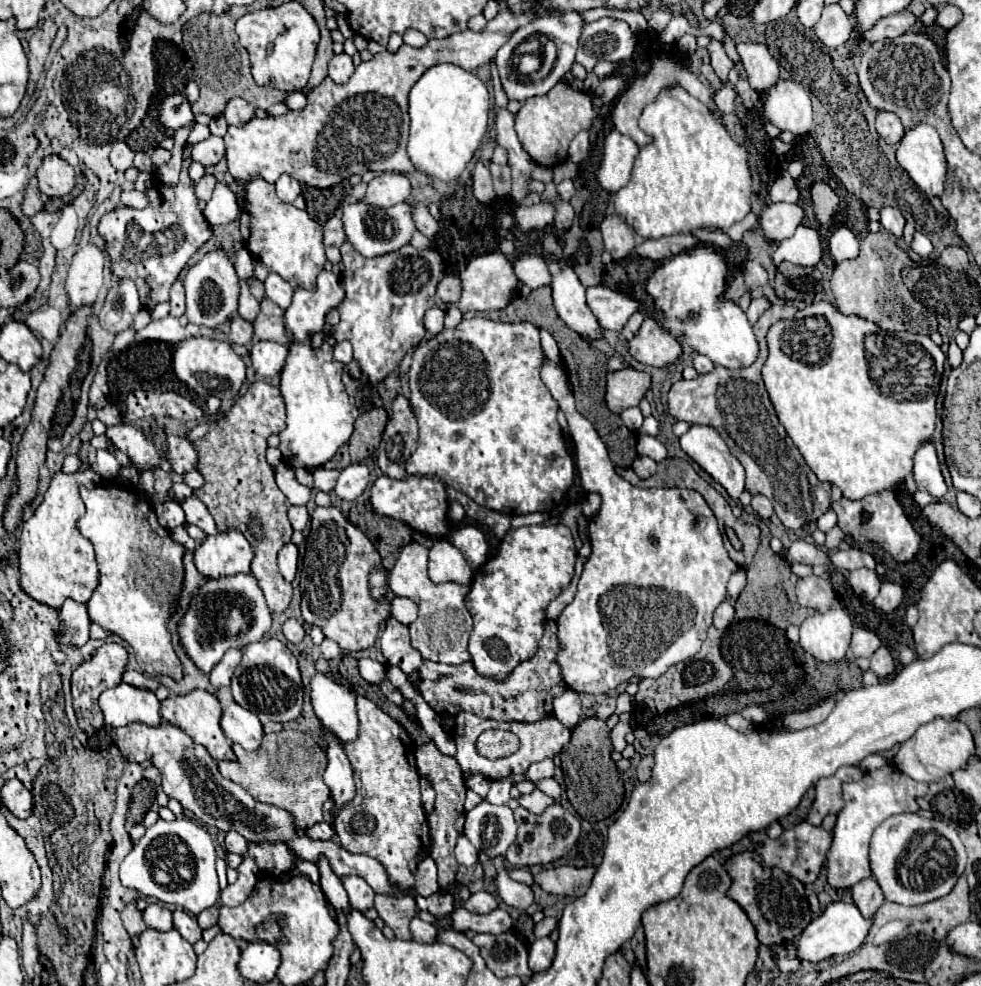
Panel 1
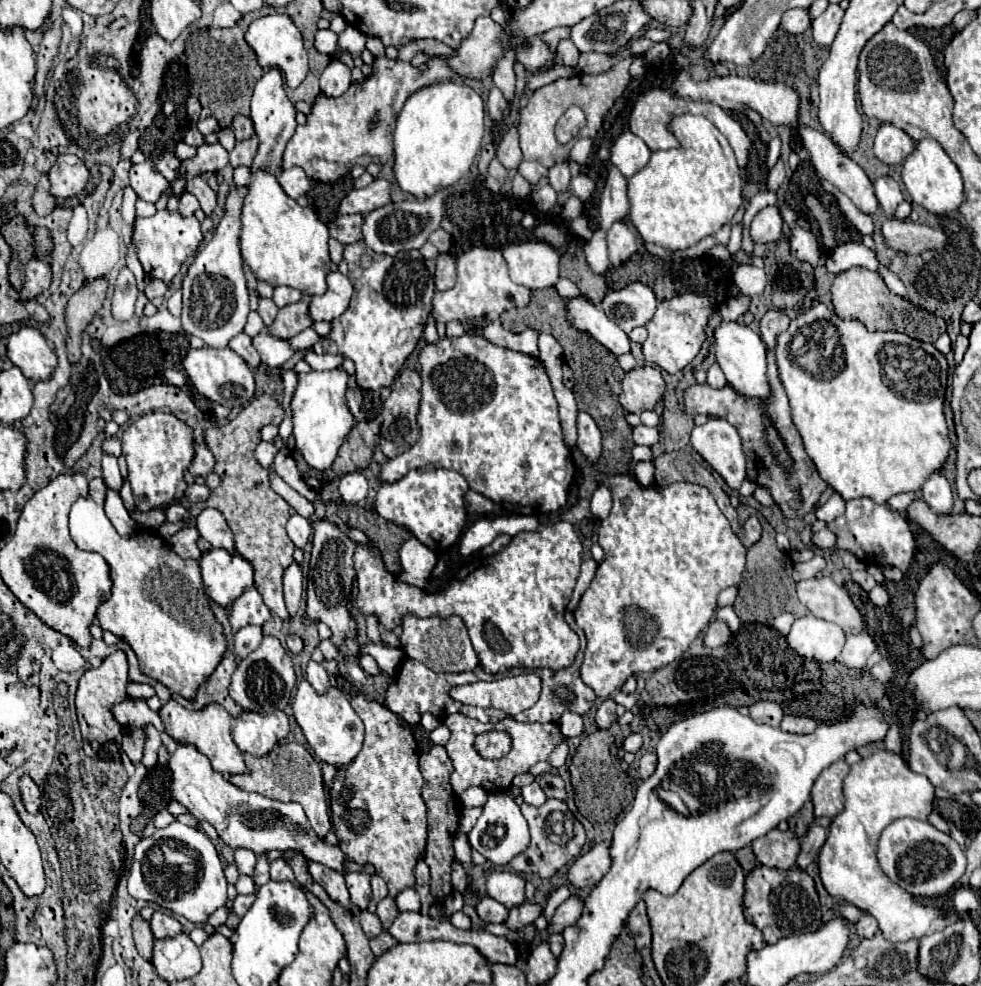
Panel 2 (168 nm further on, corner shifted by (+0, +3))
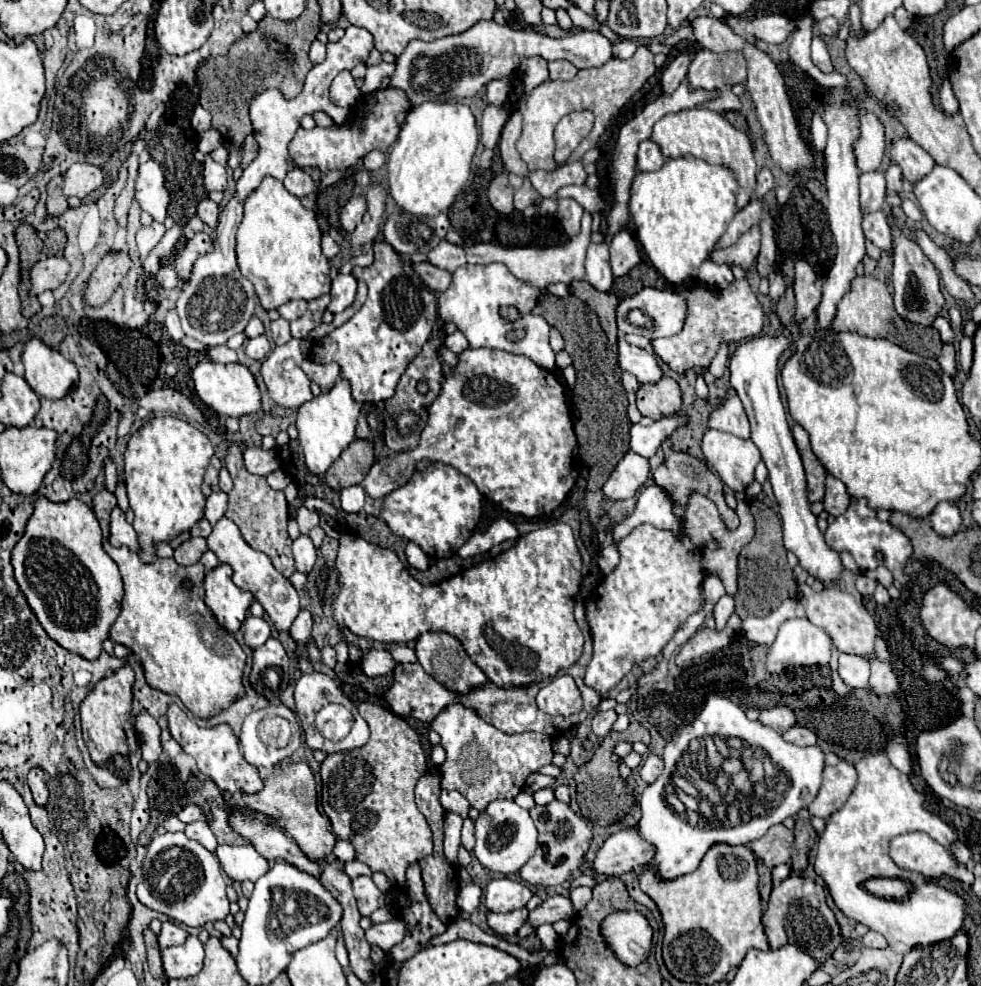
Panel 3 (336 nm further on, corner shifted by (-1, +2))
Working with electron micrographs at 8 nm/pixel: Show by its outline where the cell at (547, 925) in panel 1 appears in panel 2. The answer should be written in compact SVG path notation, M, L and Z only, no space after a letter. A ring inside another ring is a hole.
M572 894L566 902L562 902L554 914L552 926L548 926L548 932L562 932L564 928L568 928L570 924L578 922L578 916L582 916L582 904L584 900L580 898L580 894Z

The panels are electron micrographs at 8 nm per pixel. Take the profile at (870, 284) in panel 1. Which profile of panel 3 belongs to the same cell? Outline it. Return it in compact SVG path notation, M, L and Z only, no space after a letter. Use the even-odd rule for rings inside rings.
M855 277L851 281L851 289L843 295L843 299L837 305L837 315L833 319L833 329L835 331L857 331L859 335L867 337L883 337L891 339L897 345L903 345L905 349L911 349L915 353L921 353L923 357L937 357L941 351L941 337L935 327L925 327L925 325L915 325L905 321L903 317L897 315L893 307L893 297L887 291L887 285L875 277Z

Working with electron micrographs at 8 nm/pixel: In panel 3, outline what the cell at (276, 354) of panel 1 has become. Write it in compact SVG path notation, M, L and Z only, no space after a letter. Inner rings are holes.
M259 335L259 337L255 337L255 339L249 339L245 351L247 351L247 355L249 355L251 359L261 361L261 359L265 359L265 357L269 355L269 351L271 351L269 339L267 339L265 335Z

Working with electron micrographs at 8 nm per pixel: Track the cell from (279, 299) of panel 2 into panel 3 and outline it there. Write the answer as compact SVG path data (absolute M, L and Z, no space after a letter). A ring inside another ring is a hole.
M295 299L295 301L289 301L289 303L281 305L277 311L279 311L279 315L285 317L287 321L293 321L293 319L301 317L301 315L305 313L305 309L307 309L307 301L303 301L303 299Z

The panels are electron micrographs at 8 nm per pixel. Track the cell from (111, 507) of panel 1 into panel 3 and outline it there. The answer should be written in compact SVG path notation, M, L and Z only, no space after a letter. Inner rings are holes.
M101 489L97 495L93 495L93 511L103 529L103 549L119 565L119 571L125 583L121 613L111 625L109 635L113 641L129 647L135 655L139 655L143 671L145 671L145 679L153 689L159 689L169 695L177 695L195 717L213 717L221 709L229 707L231 701L243 695L241 675L245 667L245 653L241 645L237 643L237 639L221 625L219 625L219 637L217 637L217 619L203 601L205 599L205 587L203 587L205 567L201 563L193 563L185 567L185 565L179 565L175 559L161 559L161 557L153 563L143 563L139 553L133 553L127 547L113 547L107 541L109 513L115 505L117 505L115 495L107 489ZM187 581L191 583L191 587L185 585Z

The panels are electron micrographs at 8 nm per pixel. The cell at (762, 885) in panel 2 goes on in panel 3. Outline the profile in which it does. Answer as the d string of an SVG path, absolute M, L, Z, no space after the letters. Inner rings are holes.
M791 875L773 887L767 909L763 913L763 927L771 949L779 949L779 945L793 943L803 947L817 961L823 961L841 943L839 925L835 921L833 911L825 903L825 889L811 877Z

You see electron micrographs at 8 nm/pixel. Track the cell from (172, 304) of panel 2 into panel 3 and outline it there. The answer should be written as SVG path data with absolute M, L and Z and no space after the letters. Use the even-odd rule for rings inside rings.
M171 309L169 313L167 313L167 321L165 321L165 327L167 327L167 331L169 331L169 335L171 335L171 339L177 343L181 337L183 337L183 329L181 329L181 321L179 321L179 315L177 315L177 311L175 309Z

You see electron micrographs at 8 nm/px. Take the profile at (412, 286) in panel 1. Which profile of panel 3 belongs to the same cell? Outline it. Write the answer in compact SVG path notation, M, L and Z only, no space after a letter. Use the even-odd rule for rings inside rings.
M373 241L373 253L375 253L375 261L371 267L353 267L353 271L351 271L351 275L357 281L365 281L369 285L367 301L347 323L343 323L335 331L327 333L311 349L311 359L315 363L335 361L341 365L341 377L345 377L351 383L353 397L359 403L365 403L365 401L377 403L377 401L385 401L385 399L393 397L399 377L407 369L409 361L421 351L423 343L431 337L433 325L437 321L437 299L427 289L427 285L419 277L419 273L413 269L413 261L403 259L403 255L399 255L391 245L387 245L383 241Z

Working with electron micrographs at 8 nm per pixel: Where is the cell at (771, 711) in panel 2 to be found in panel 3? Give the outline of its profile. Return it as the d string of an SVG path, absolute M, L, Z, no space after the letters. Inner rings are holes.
M771 707L771 709L761 709L759 713L759 721L763 725L769 725L771 729L775 729L777 733L787 731L791 725L797 723L795 713L789 707Z

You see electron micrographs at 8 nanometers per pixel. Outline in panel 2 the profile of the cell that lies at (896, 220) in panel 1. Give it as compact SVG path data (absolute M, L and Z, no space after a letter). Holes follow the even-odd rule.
M882 176L874 182L874 188L876 188L876 196L878 196L878 202L880 202L880 208L884 210L884 214L894 216L898 204L904 200L898 182L890 176Z

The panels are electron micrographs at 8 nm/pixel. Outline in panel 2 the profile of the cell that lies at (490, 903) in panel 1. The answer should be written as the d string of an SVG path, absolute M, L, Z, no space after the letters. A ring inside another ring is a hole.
M488 896L478 902L476 912L482 920L488 920L492 924L502 924L502 922L506 922L506 916L508 916L508 908L504 908L500 902L496 902Z

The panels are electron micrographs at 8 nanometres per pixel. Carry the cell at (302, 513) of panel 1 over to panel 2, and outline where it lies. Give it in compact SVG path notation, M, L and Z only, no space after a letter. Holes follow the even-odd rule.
M294 514L290 520L288 520L288 536L290 540L294 542L296 548L304 548L308 544L308 538L312 534L312 526L308 522L308 518L300 516L300 514Z

